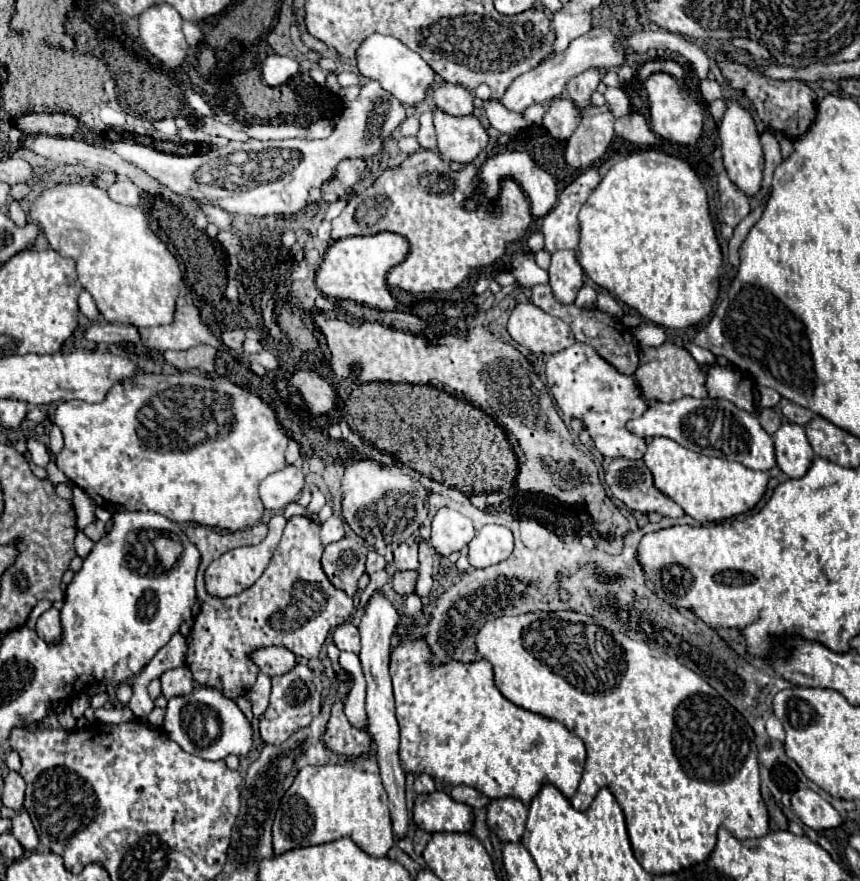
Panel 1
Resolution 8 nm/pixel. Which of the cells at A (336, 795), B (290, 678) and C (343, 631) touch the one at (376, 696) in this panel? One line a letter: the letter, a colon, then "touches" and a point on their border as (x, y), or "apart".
A: touches (386, 795)
B: apart
C: touches (360, 639)

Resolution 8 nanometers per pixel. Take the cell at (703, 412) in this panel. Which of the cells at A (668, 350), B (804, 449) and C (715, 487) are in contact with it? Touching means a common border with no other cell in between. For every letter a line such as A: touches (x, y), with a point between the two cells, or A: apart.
A: touches (677, 399)
B: touches (774, 450)
C: touches (706, 454)

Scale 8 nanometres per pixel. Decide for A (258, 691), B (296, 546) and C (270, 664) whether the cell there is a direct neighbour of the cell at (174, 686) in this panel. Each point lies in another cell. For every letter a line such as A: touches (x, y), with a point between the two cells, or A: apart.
A: apart
B: touches (191, 673)
C: apart

